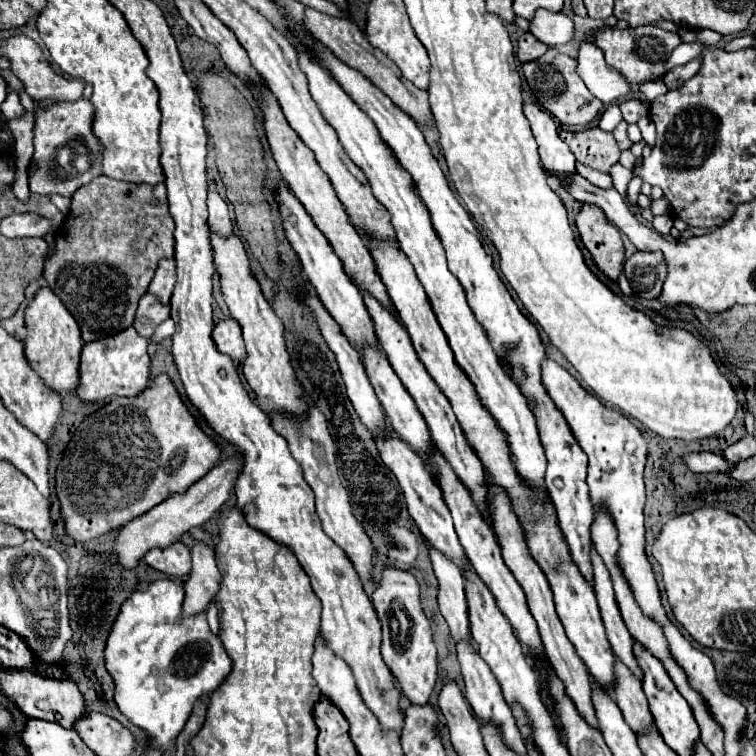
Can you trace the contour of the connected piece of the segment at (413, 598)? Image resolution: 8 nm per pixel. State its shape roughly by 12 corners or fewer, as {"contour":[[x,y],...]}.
{"contour":[[387,568],[371,604],[403,696],[427,704],[437,650],[415,576]]}

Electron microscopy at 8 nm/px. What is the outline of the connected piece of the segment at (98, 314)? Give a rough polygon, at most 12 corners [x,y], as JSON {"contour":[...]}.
{"contour":[[165,184],[73,194],[45,278],[85,342],[175,252]]}

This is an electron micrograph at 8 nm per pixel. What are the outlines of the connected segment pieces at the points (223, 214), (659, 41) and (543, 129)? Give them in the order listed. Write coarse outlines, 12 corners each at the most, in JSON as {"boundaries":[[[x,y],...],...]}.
{"boundaries":[[[209,192],[209,228],[223,238],[231,236],[229,204]],[[601,28],[595,46],[631,84],[665,70],[679,34]],[[525,102],[543,166],[575,172],[575,156],[557,134],[547,110]]]}

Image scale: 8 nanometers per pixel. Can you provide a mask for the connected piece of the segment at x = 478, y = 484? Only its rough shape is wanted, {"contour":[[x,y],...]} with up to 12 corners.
{"contour":[[363,292],[375,336],[487,518],[485,470],[395,314]]}

